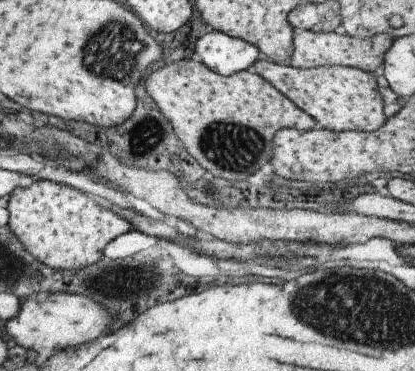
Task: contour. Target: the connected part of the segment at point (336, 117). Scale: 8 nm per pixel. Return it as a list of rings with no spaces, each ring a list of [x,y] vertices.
[[[265,57],[253,63],[250,71],[268,80],[276,91],[312,117],[319,128],[335,132],[371,132],[384,123],[383,99],[379,94],[377,81],[370,72],[348,66],[293,68],[290,65],[274,63]]]

